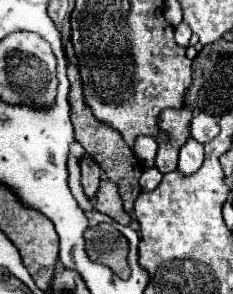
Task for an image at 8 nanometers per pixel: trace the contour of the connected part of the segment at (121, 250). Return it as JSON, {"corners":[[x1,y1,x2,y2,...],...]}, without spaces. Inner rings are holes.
{"corners":[[98,224,86,230,86,252,90,260,108,266,116,276,128,278,128,240,112,226]]}

